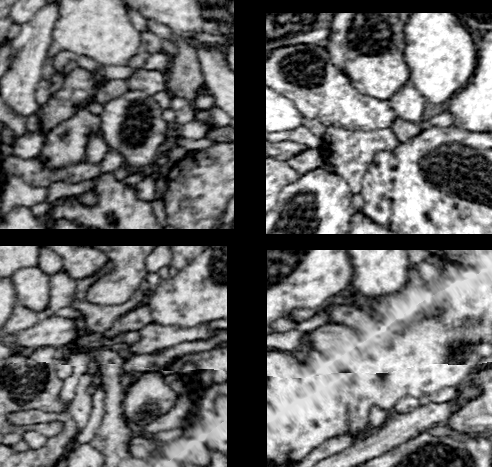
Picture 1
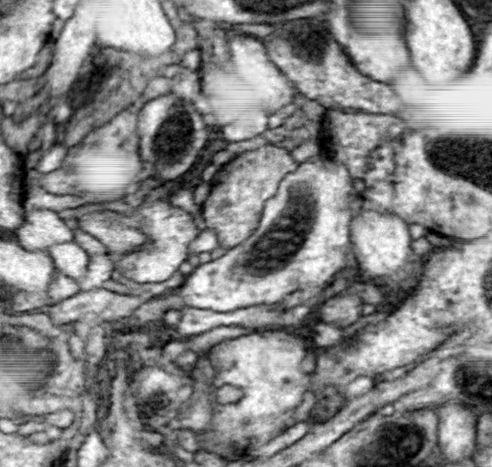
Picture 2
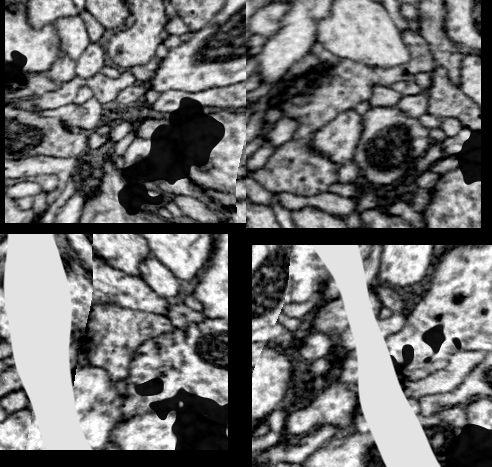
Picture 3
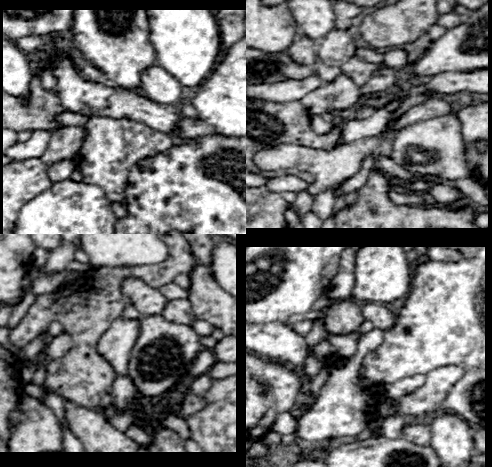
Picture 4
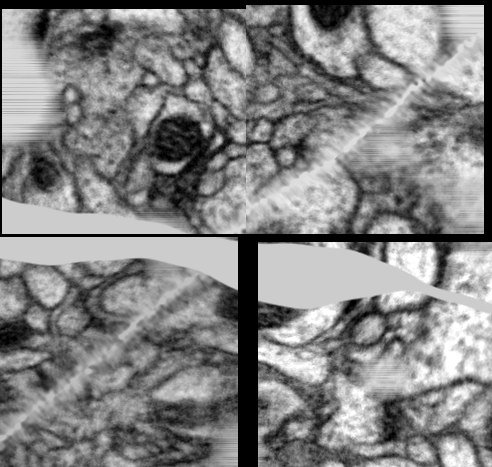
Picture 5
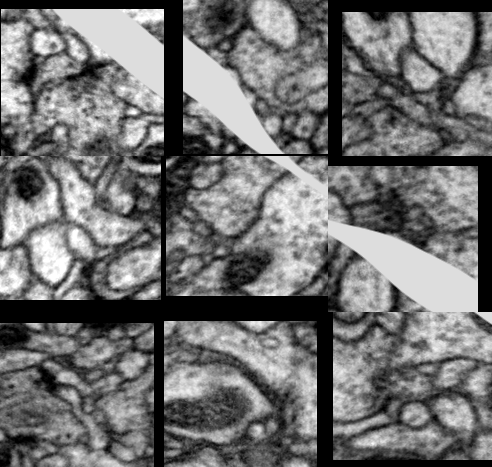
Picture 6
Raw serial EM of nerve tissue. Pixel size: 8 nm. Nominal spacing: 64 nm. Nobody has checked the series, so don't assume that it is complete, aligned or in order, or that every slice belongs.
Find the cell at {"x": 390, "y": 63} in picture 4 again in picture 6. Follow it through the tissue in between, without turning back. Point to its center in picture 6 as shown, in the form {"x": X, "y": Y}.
{"x": 154, "y": 290}

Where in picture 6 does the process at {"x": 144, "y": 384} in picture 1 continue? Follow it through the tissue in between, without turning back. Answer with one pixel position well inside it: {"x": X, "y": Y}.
{"x": 215, "y": 402}

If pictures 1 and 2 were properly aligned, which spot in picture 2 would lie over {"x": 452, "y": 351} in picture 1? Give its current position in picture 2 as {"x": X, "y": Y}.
{"x": 435, "y": 332}

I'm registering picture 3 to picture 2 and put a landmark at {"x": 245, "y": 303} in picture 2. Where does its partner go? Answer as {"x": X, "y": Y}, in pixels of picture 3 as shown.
{"x": 218, "y": 83}

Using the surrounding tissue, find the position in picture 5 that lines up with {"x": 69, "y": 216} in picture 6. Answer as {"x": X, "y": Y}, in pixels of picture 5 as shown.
{"x": 87, "y": 207}

